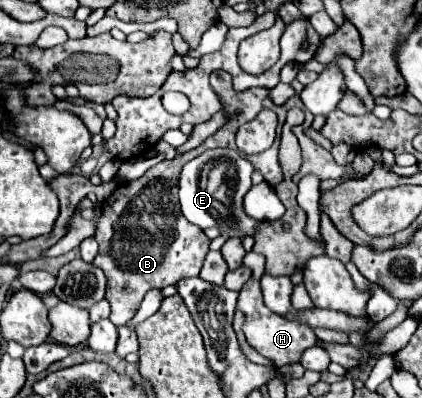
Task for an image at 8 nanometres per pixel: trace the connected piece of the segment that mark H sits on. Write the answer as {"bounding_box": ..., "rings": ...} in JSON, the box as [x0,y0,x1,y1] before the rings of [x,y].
{"bounding_box":[237,277,317,369],"rings":[[[251,277],[245,287],[239,291],[239,299],[237,299],[237,309],[243,311],[245,315],[245,323],[243,323],[243,333],[247,343],[261,353],[263,357],[267,357],[275,369],[283,367],[283,365],[291,365],[291,363],[299,363],[301,355],[305,349],[315,347],[317,345],[317,335],[313,333],[313,329],[297,319],[287,319],[283,315],[273,313],[271,309],[265,307],[263,303],[263,295],[261,295],[261,285],[259,279]]]}

